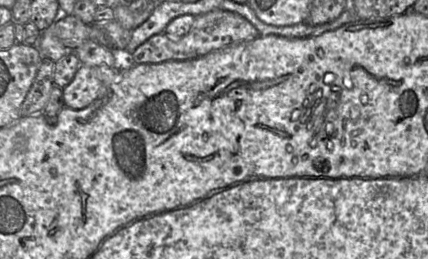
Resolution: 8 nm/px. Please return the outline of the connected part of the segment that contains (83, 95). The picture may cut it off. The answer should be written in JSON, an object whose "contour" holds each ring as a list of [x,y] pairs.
{"contour":[[[80,65],[73,80],[63,88],[64,108],[81,110],[105,95],[106,86],[96,77],[94,68]]]}

